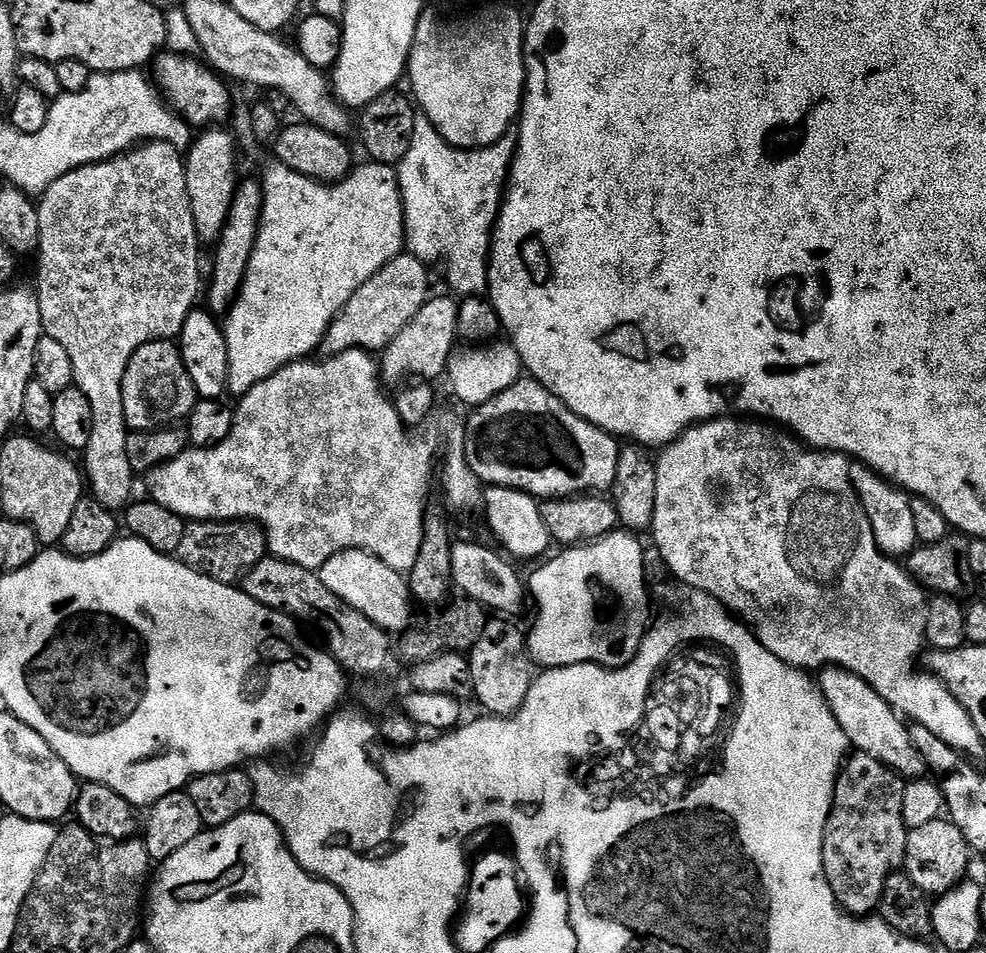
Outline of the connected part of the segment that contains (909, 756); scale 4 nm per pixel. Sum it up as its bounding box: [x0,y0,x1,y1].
[818,666,926,778]

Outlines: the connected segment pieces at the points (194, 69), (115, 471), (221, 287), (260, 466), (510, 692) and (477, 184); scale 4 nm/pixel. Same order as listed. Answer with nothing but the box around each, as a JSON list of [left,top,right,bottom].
[[154,50,233,130],[34,142,202,513],[207,179,266,313],[147,348,432,574],[467,618,534,716],[397,113,520,297]]

